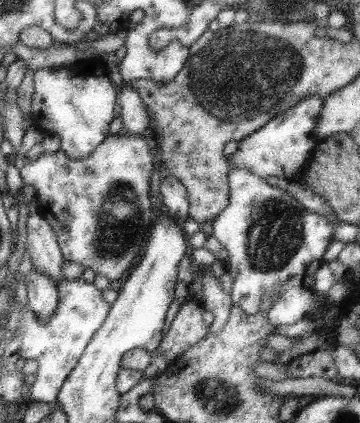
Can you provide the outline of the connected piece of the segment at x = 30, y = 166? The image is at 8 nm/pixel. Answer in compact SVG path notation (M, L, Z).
M109 134L88 157L78 160L68 158L58 150L43 153L34 161L28 161L24 156L17 161L24 185L32 185L36 190L37 214L52 226L66 261L92 269L95 275L102 275L112 282L120 279L136 263L136 257L144 253L157 216L152 212L150 198L154 157L144 136Z

